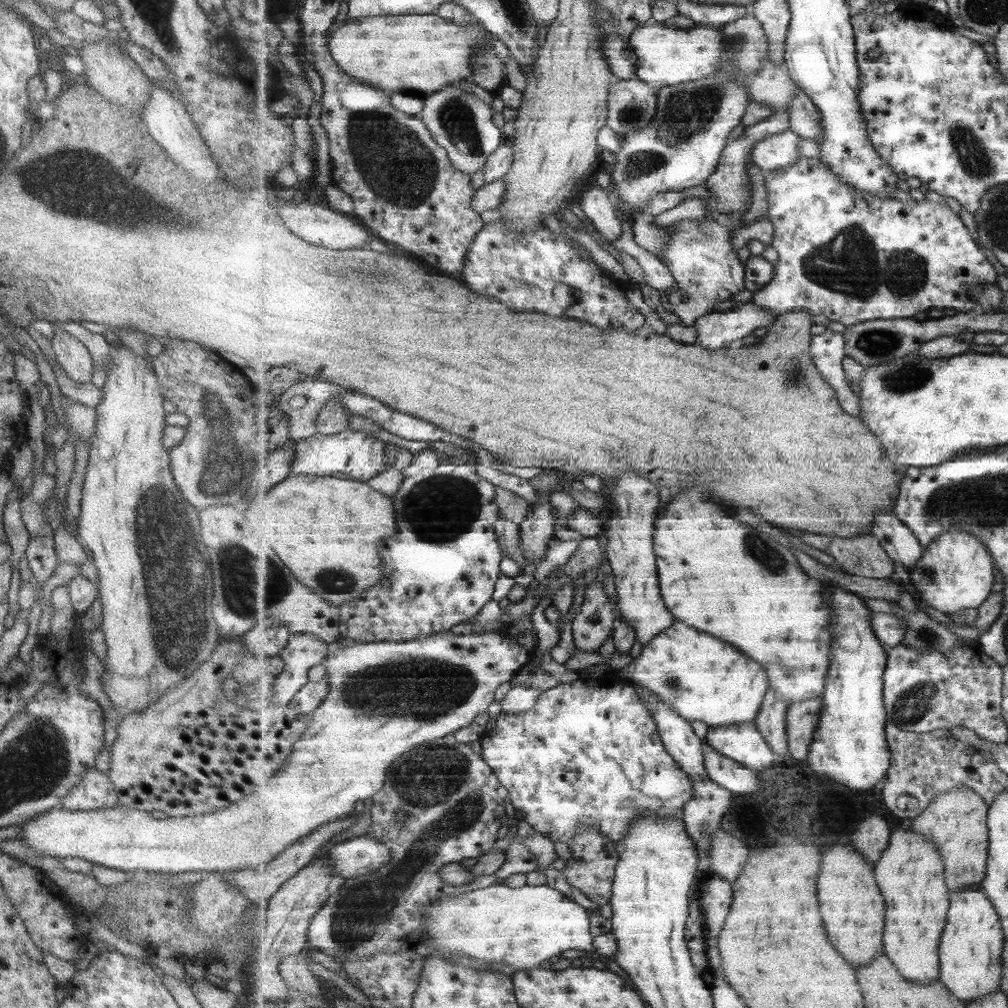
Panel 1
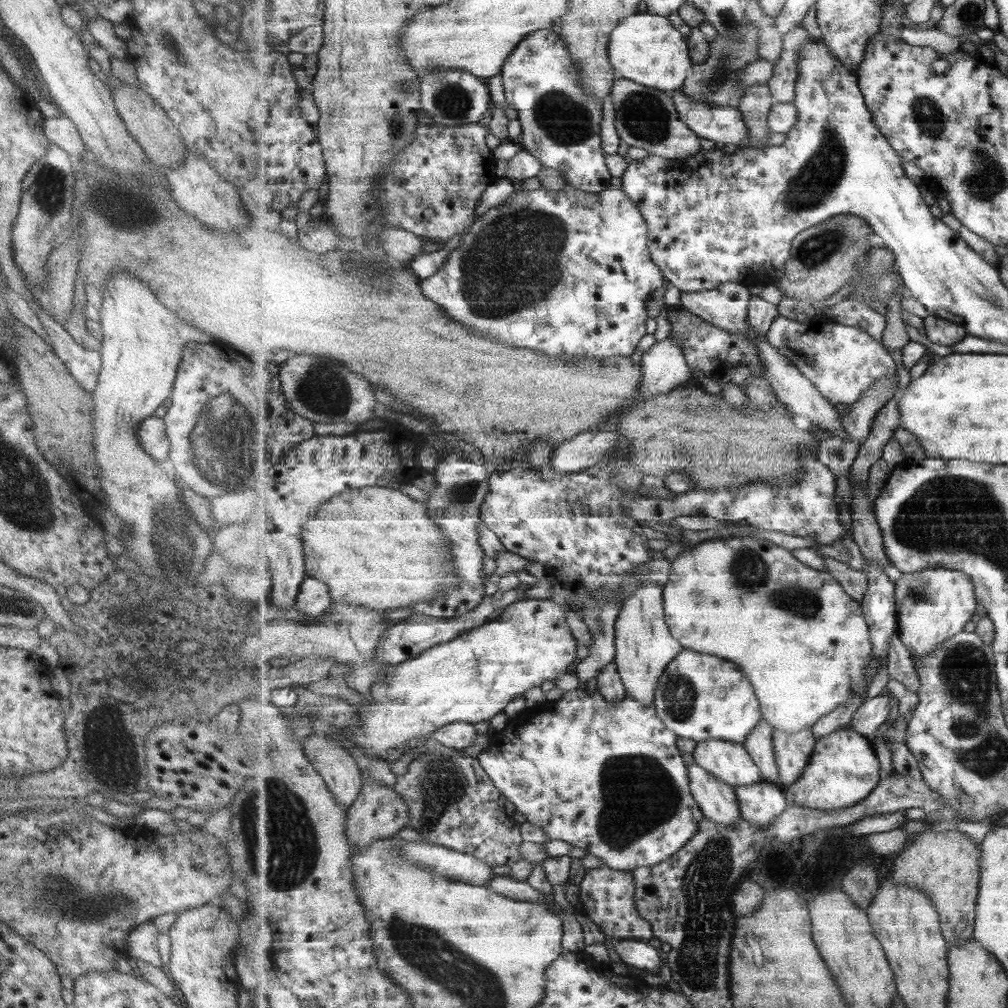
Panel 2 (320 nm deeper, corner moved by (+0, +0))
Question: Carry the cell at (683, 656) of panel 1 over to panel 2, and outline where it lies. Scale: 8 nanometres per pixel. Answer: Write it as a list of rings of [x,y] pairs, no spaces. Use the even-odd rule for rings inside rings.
[[[688,648],[661,677],[655,705],[661,720],[678,737],[698,743],[715,739],[744,744],[764,718],[756,689],[738,664]]]

